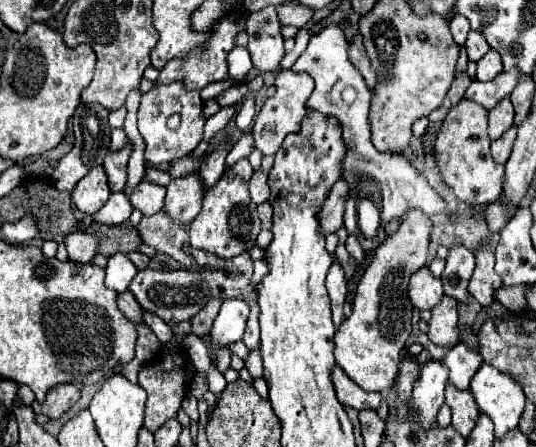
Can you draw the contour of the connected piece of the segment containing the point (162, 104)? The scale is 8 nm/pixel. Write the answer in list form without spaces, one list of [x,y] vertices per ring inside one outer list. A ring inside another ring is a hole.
[[[174,82],[168,86],[154,86],[150,92],[142,96],[142,104],[138,110],[138,130],[146,142],[146,160],[150,164],[172,162],[182,156],[188,156],[204,136],[206,118],[202,116],[202,100],[198,90],[184,90],[182,82]],[[178,114],[178,128],[168,128],[168,118]]]

